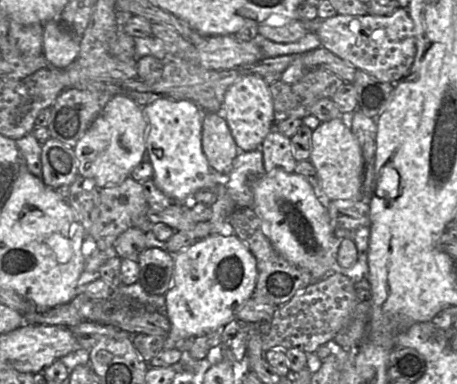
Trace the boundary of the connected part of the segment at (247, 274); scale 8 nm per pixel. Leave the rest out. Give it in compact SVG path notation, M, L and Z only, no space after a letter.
M211 234L184 251L170 254L174 258L173 281L164 296L165 315L171 328L164 349L181 348L184 342L235 319L239 307L255 290L257 280L256 259L235 234Z

